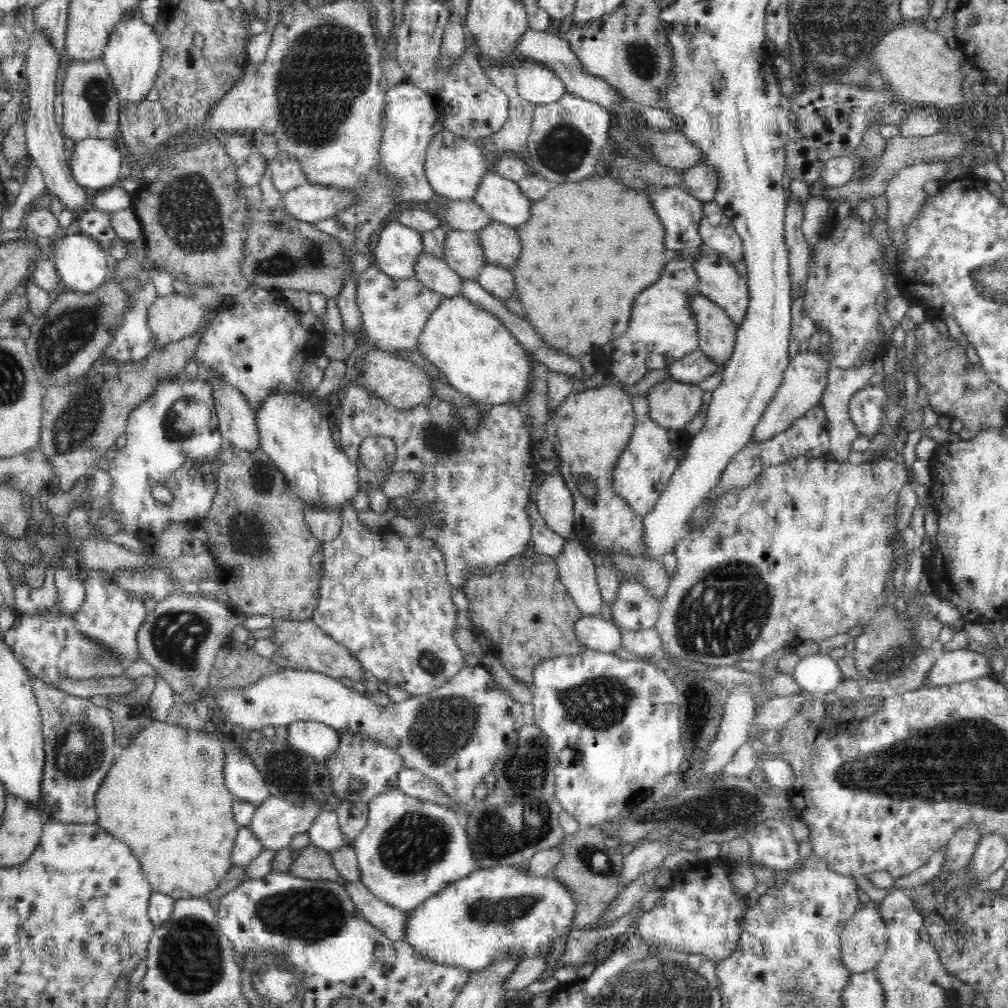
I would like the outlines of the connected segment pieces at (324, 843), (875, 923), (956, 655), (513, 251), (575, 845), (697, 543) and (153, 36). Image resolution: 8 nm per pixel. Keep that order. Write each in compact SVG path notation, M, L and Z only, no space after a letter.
M322 811L316 816L316 820L312 822L308 830L308 836L311 845L330 853L352 846L351 842L344 837L344 833L340 831L337 814L332 811Z
M872 901L861 905L847 920L841 933L840 956L842 957L842 963L850 970L850 974L876 968L881 956L884 956L887 950L888 929L886 929L886 923L884 923L878 908L879 905Z
M968 648L939 653L924 686L949 685L991 675L988 655Z
M492 222L478 231L487 263L510 271L521 256L521 239L515 227Z
M598 826L581 827L575 834L566 834L564 841L556 848L563 851L563 858L550 875L566 885L568 893L576 901L576 916L570 928L590 929L608 910L608 904L625 889L620 881L625 856Z
M885 455L882 459L876 459L865 463L838 463L838 461L832 458L822 458L822 457L812 457L808 458L805 456L799 456L794 459L790 459L787 462L778 464L778 466L773 466L766 468L762 471L760 476L756 476L756 480L744 488L736 488L736 490L730 490L726 494L722 494L720 498L716 498L717 502L713 505L715 510L712 513L712 520L706 524L706 528L691 528L689 531L684 533L684 536L679 540L678 544L675 546L673 553L676 555L678 561L678 568L676 568L676 574L671 577L669 582L669 587L663 598L658 601L660 603L660 614L658 620L654 627L662 639L662 646L660 646L660 654L668 653L670 657L678 660L696 660L696 662L702 662L702 664L712 664L712 666L730 666L735 662L740 662L740 660L760 660L769 656L774 651L776 651L781 646L788 646L788 648L795 648L804 640L814 640L817 643L821 643L825 638L830 636L836 636L836 634L844 634L850 632L852 628L860 627L861 625L866 625L871 618L874 616L875 612L880 608L885 608L887 606L887 597L884 591L884 584L886 584L886 574L891 567L891 561L894 554L894 549L892 542L894 542L894 533L897 532L897 504L898 495L904 484L906 484L906 469L901 463L897 463L894 460L887 458Z
M136 10L132 16L126 16L125 20L115 27L108 38L108 44L106 44L101 58L108 69L122 104L144 100L158 78L163 50L157 31L157 26L148 26L142 20L140 11Z

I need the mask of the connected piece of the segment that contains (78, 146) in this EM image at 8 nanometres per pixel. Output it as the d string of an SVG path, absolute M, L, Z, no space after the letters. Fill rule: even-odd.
M84 139L75 143L69 170L78 184L96 192L116 185L120 164L122 155L112 139Z

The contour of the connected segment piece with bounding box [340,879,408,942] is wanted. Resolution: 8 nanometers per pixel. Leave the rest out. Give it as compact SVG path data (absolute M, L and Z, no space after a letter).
M345 879L340 882L346 887L350 899L366 921L382 931L392 942L406 938L406 911L385 903L361 882L347 882Z

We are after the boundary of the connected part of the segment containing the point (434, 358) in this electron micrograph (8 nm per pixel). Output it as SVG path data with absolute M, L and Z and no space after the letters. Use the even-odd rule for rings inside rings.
M462 295L444 299L430 314L418 338L418 348L446 376L448 384L486 405L521 402L528 394L532 364L525 348L492 311L478 307Z

